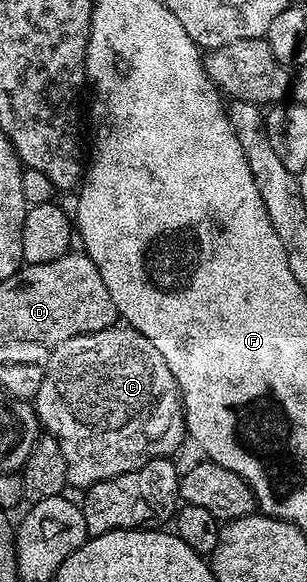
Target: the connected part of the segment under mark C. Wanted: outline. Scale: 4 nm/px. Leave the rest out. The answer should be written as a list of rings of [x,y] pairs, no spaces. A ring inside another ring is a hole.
[[[113,326],[106,330],[98,330],[90,334],[82,334],[70,338],[70,342],[62,342],[51,349],[48,357],[48,370],[42,378],[42,386],[36,391],[34,397],[34,407],[37,416],[40,417],[41,425],[46,429],[47,435],[53,436],[62,450],[62,458],[66,458],[66,470],[68,471],[68,484],[71,487],[87,490],[92,484],[97,484],[103,480],[109,480],[122,474],[130,474],[151,460],[171,457],[172,451],[186,440],[186,429],[184,427],[184,401],[180,398],[180,387],[170,374],[170,366],[166,366],[166,358],[158,354],[158,349],[150,338],[138,334],[138,330],[127,326]]]

